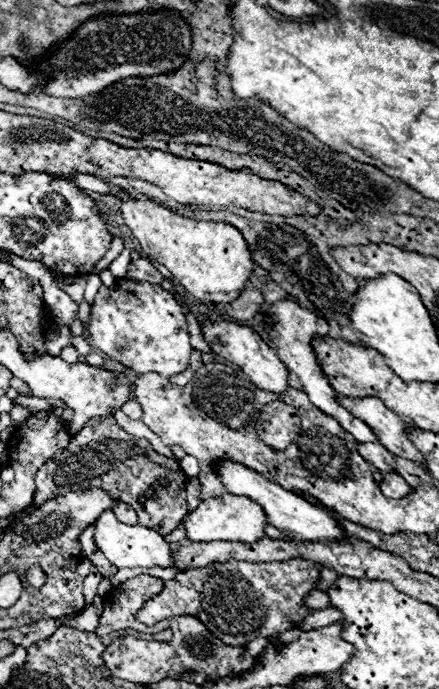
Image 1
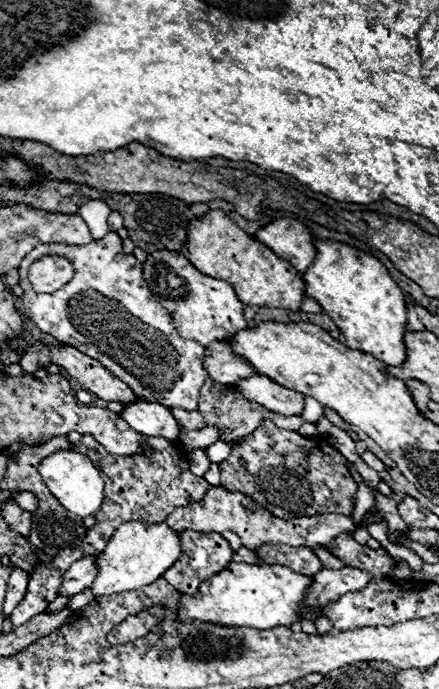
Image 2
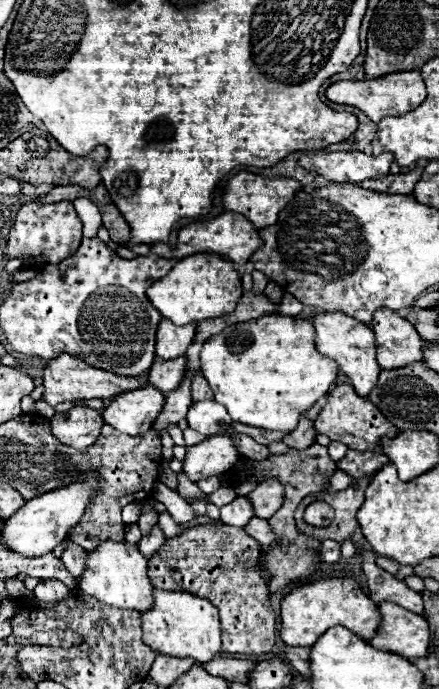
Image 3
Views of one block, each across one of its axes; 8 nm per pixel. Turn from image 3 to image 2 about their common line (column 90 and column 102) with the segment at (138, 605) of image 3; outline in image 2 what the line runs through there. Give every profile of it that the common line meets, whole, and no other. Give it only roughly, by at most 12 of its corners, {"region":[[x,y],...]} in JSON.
{"region":[[164,522],[122,524],[96,558],[94,596],[140,590],[180,558]]}

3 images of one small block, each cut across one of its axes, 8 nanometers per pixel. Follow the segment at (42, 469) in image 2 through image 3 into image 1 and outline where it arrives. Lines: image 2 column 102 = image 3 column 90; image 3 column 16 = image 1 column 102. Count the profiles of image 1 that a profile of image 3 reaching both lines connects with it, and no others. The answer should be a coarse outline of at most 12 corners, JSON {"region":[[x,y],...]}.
{"region":[[112,510],[94,526],[96,548],[118,568],[170,568],[168,542]]}

